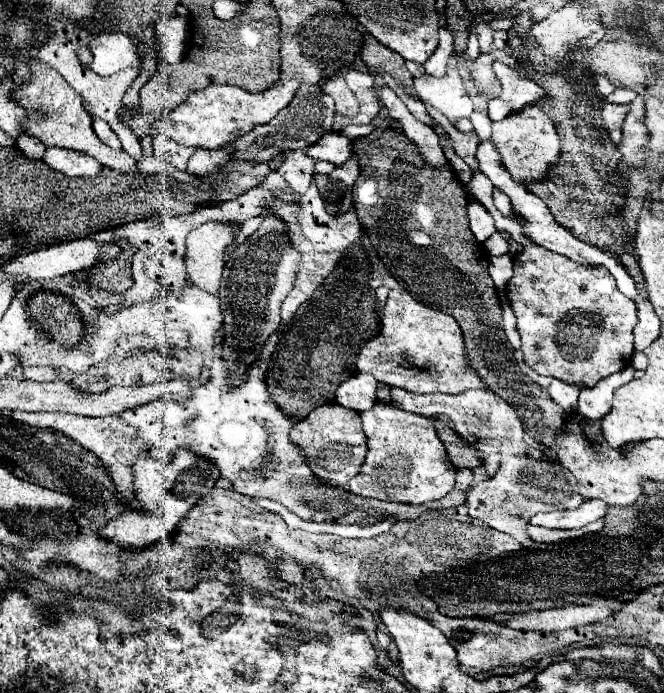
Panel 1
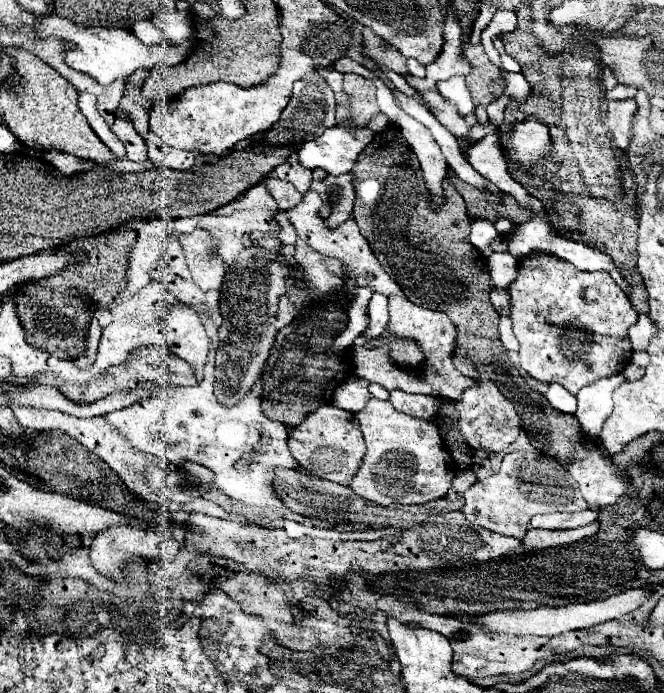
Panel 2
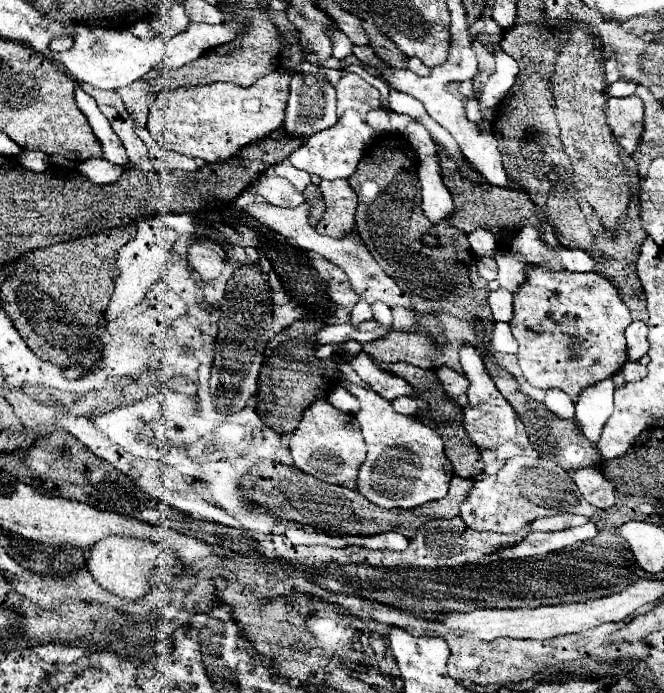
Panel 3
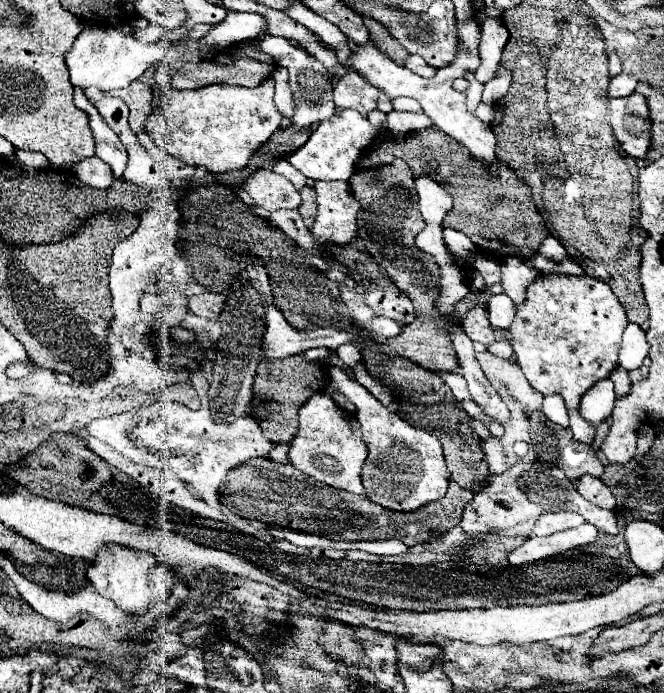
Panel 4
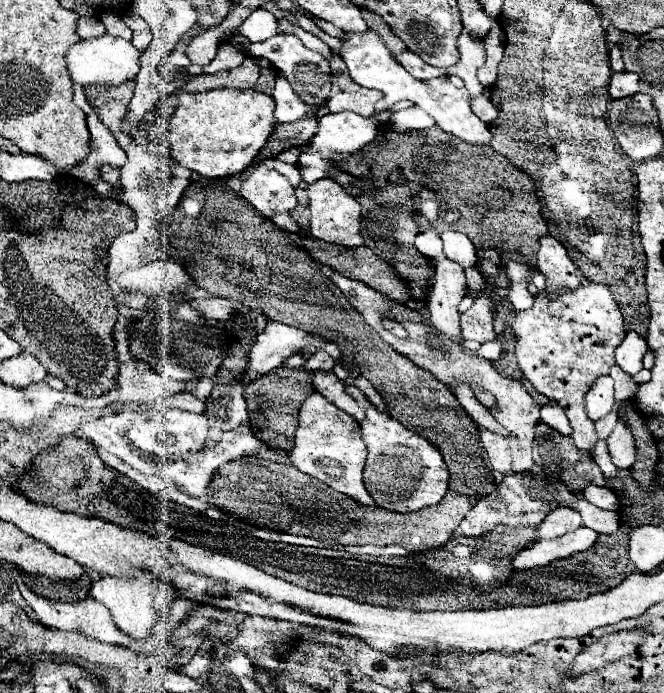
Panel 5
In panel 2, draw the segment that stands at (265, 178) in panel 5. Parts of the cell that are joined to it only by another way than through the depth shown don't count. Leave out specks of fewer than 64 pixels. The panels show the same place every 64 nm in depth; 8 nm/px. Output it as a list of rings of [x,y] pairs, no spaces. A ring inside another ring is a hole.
[[[266,178],[262,184],[268,188],[270,196],[276,200],[276,204],[278,204],[280,210],[294,208],[294,206],[298,206],[300,200],[302,200],[302,194],[300,194],[290,182],[286,182],[286,180]]]

